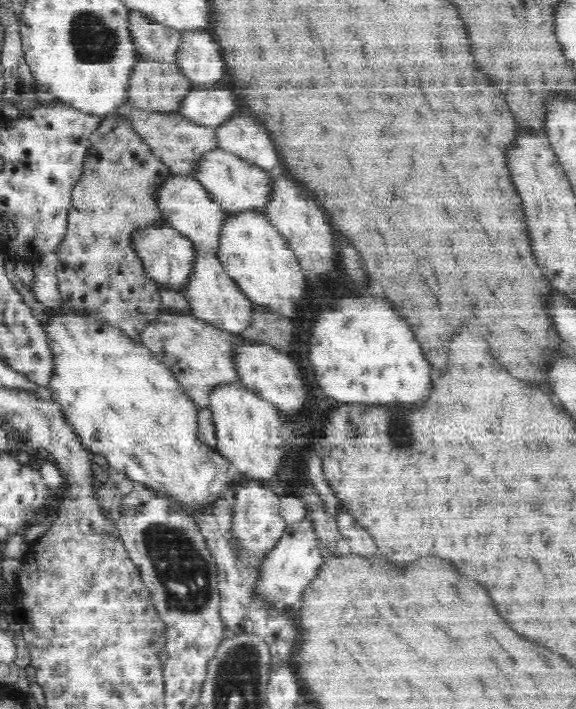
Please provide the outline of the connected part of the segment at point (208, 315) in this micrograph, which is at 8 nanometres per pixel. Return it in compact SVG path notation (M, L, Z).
M199 253L196 274L190 281L189 288L184 290L191 306L191 314L216 325L222 330L239 334L253 321L254 309L258 308L237 282L222 267L220 260L214 254Z

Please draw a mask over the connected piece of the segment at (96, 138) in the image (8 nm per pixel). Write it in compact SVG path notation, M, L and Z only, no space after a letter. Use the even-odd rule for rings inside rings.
M108 115L102 119L95 134L93 135L93 143L91 144L90 151L86 156L84 163L84 172L78 183L75 184L74 189L71 193L70 210L67 214L66 230L62 236L62 240L56 244L55 254L57 255L57 266L56 266L56 279L58 279L59 294L62 297L63 303L68 306L74 315L78 317L90 317L90 320L98 321L98 324L104 324L112 326L115 329L120 329L122 334L134 342L140 342L142 331L152 322L156 321L163 312L163 302L161 299L161 287L159 283L155 282L145 271L145 264L142 261L142 256L138 255L138 250L133 246L133 238L137 236L138 232L150 228L158 228L160 226L167 225L168 218L165 217L165 211L161 209L161 203L159 193L162 190L162 186L174 178L173 171L170 170L166 163L162 162L162 159L150 149L150 144L146 143L144 139L138 135L138 130L135 128L134 116L130 115Z

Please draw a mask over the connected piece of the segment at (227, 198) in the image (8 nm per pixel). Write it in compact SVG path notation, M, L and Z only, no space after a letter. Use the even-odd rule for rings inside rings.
M217 150L209 154L200 172L192 176L206 187L213 200L231 215L238 213L264 213L274 193L277 192L277 181L272 175L259 166L242 161L242 158L229 154L224 150Z

